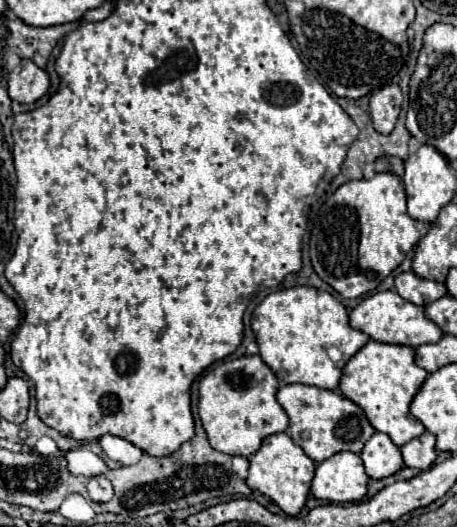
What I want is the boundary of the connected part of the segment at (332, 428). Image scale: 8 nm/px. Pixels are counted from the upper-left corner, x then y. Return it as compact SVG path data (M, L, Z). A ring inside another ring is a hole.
M287 384L279 388L277 402L289 416L287 434L315 462L323 462L343 450L361 452L365 442L375 434L375 428L369 424L363 410L345 396L331 390L321 390L305 384Z

